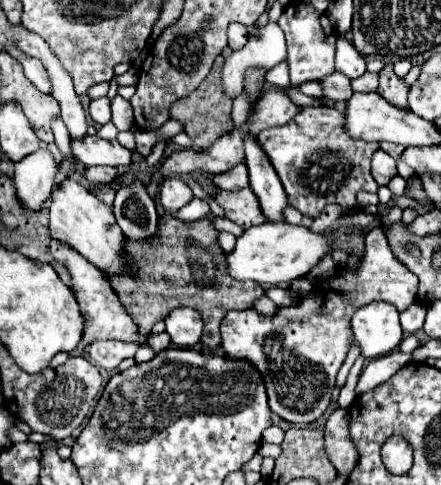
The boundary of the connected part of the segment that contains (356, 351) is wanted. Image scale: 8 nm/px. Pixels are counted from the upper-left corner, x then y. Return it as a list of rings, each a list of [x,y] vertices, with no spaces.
[[[353,345],[351,351],[349,351],[349,355],[347,355],[347,359],[345,359],[345,363],[343,363],[343,367],[341,367],[341,371],[339,371],[339,375],[337,375],[337,385],[339,385],[339,387],[345,383],[345,379],[347,379],[349,371],[351,371],[351,367],[353,367],[353,363],[355,363],[355,359],[357,359],[359,355],[361,355],[361,349]]]

